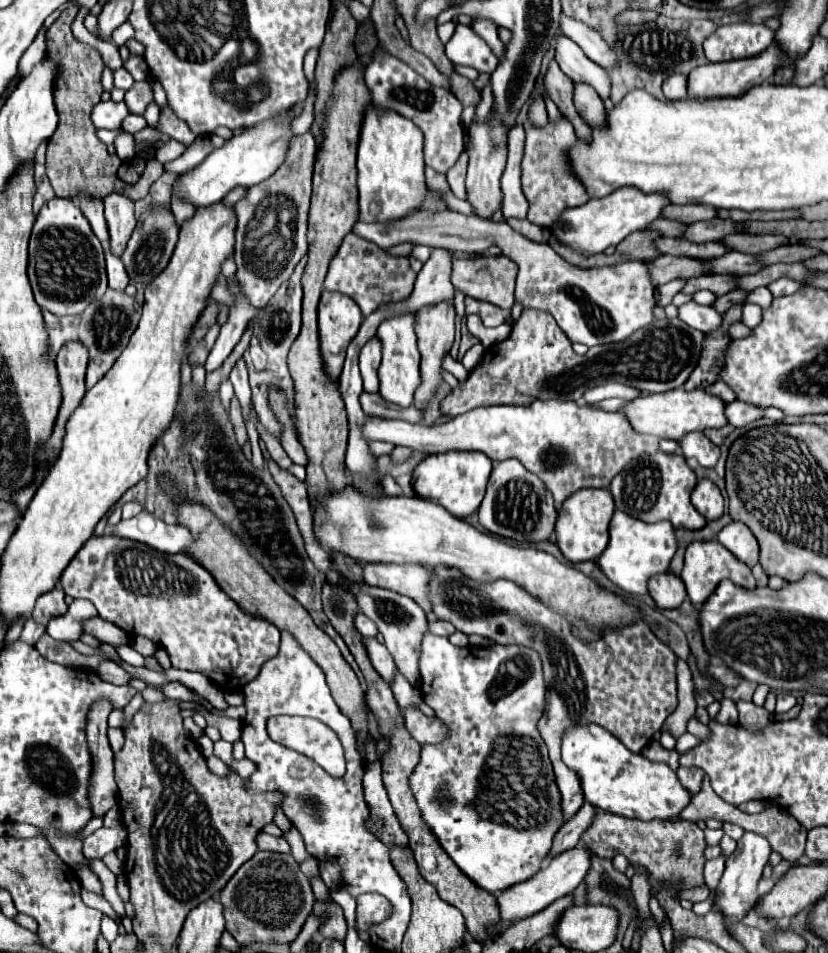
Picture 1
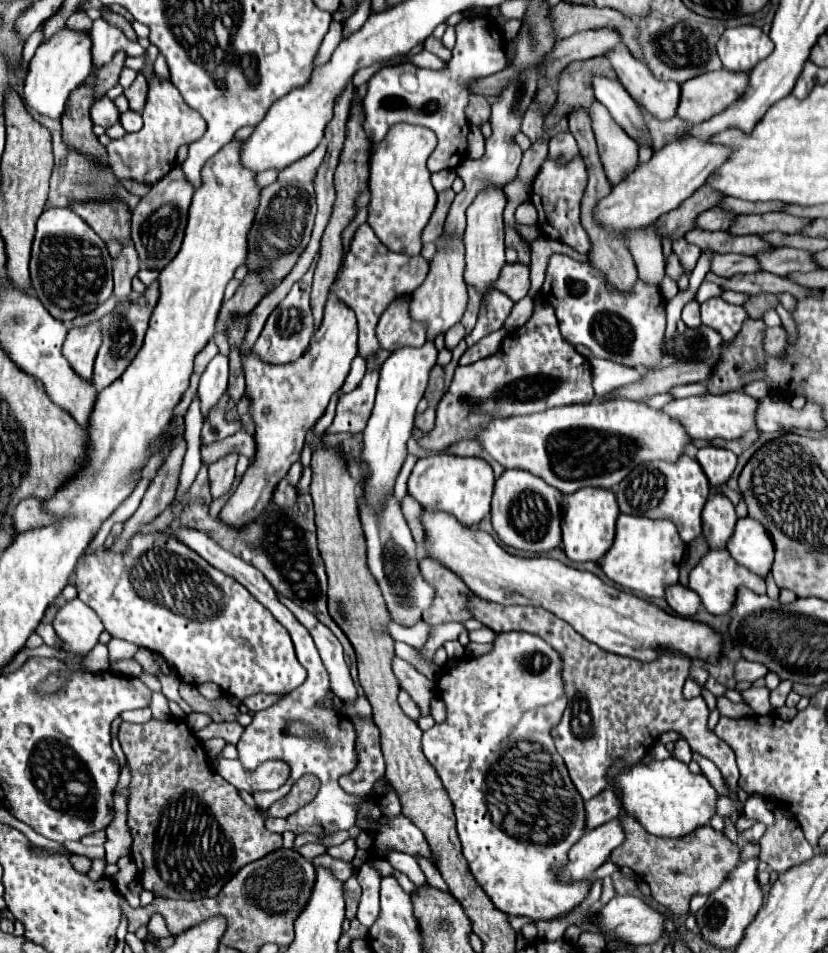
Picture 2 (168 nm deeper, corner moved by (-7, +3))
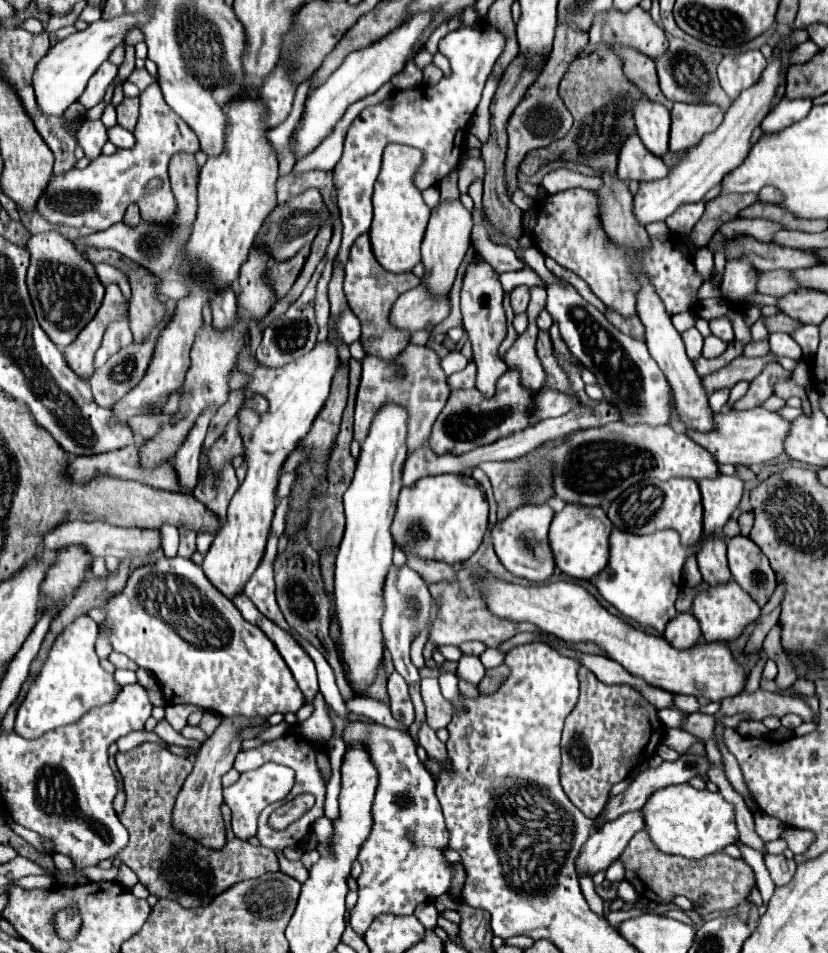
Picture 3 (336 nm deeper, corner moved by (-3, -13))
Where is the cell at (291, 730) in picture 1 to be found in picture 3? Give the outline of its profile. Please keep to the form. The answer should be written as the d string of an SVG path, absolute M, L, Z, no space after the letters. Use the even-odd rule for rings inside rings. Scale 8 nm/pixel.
M271 532L267 540L267 552L259 564L259 568L253 572L249 582L245 584L245 594L251 598L251 602L279 628L289 632L303 650L311 656L311 660L317 666L319 676L319 690L325 698L325 702L333 708L333 712L343 720L343 742L349 750L355 744L361 744L365 752L369 752L369 758L373 766L379 772L379 784L373 798L373 828L359 848L357 860L363 866L361 876L357 878L359 884L359 900L355 908L349 912L351 928L363 936L373 922L375 916L383 912L393 914L413 914L415 906L421 902L433 902L437 896L445 894L451 884L451 866L443 856L443 850L447 848L447 826L441 814L439 800L435 796L435 780L431 774L421 766L417 754L415 754L415 742L411 736L407 736L401 730L387 728L383 724L365 724L365 720L351 720L349 708L345 700L341 698L341 692L335 682L333 668L325 660L325 656L299 632L295 632L287 620L283 618L277 602L275 602L275 582L273 582L273 558L277 554L277 542L279 538Z

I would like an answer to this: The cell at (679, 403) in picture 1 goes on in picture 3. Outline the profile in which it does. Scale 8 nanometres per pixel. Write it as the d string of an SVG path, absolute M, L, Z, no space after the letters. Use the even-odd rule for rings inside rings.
M759 406L751 410L725 410L713 414L711 432L697 432L693 428L685 428L685 434L693 442L703 446L707 452L711 452L719 464L747 464L747 466L775 460L783 452L785 432L789 432L789 422L783 420L779 414Z

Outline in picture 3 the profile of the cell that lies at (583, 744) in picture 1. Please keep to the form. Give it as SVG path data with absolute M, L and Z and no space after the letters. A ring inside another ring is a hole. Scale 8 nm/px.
M675 784L653 792L643 806L643 818L651 842L665 854L699 860L737 840L733 806L719 792L713 794L709 790L695 790L689 784Z

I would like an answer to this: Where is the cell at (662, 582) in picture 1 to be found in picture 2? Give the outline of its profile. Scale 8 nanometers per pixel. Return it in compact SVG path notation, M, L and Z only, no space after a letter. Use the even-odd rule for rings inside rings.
M675 584L675 586L669 586L669 590L665 592L665 600L667 600L667 604L671 606L671 610L675 612L675 614L679 614L679 616L695 616L697 612L699 612L699 608L701 608L701 600L699 600L699 596L693 592L693 590L689 590L689 588L685 588L685 586L681 586L681 584Z

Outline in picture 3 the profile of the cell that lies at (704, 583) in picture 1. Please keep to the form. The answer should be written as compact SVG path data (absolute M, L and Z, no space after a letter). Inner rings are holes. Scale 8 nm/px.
M729 580L725 584L709 586L701 594L697 594L693 600L691 612L701 624L701 632L703 632L705 642L731 642L743 632L743 628L749 622L755 622L759 618L761 608L757 602L753 602L753 598L735 580Z

